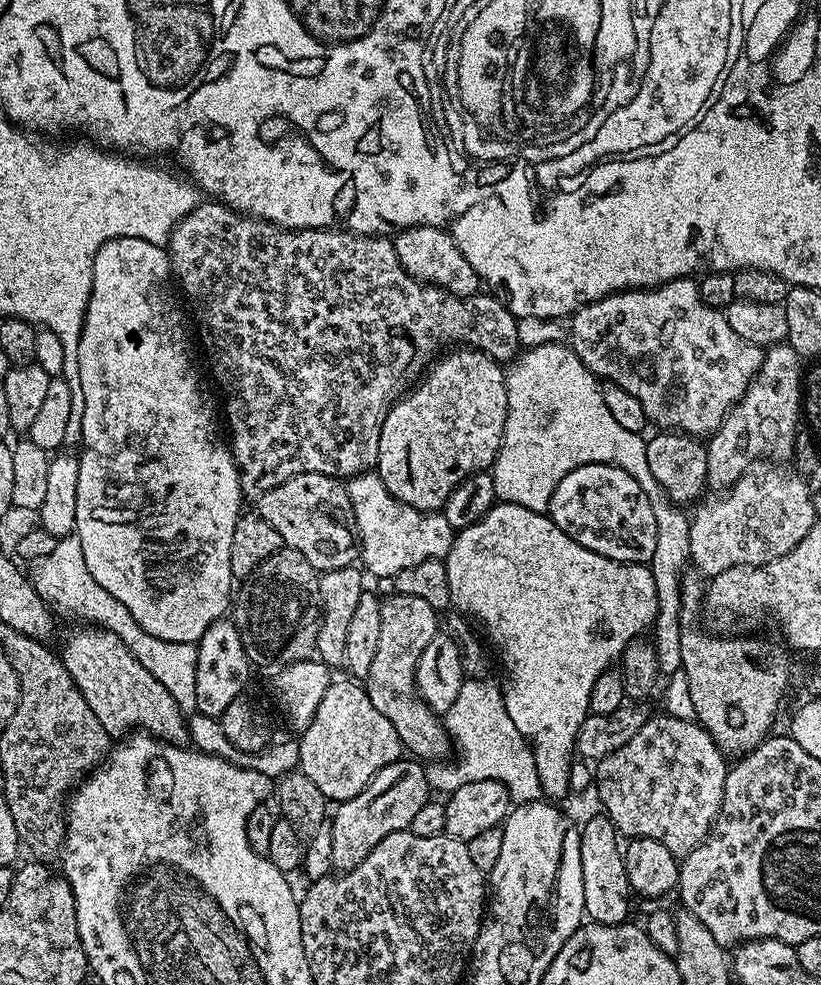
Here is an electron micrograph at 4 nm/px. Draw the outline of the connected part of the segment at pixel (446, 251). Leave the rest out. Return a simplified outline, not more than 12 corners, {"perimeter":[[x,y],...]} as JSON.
{"perimeter":[[442,228],[395,233],[398,262],[455,296],[481,291],[480,275]]}

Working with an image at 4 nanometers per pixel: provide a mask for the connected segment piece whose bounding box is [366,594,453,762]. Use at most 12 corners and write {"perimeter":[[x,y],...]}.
{"perimeter":[[392,594],[366,677],[370,702],[405,749],[453,747],[416,689],[437,609]]}

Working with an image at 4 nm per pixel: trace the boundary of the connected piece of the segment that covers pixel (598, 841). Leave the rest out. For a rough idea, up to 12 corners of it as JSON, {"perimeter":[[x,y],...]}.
{"perimeter":[[597,814],[580,828],[582,898],[593,924],[629,919],[621,837]]}

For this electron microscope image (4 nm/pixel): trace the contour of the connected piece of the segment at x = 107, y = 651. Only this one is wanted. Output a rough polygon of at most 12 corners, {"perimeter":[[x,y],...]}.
{"perimeter":[[84,626],[62,659],[109,737],[187,745],[186,713],[118,634]]}

